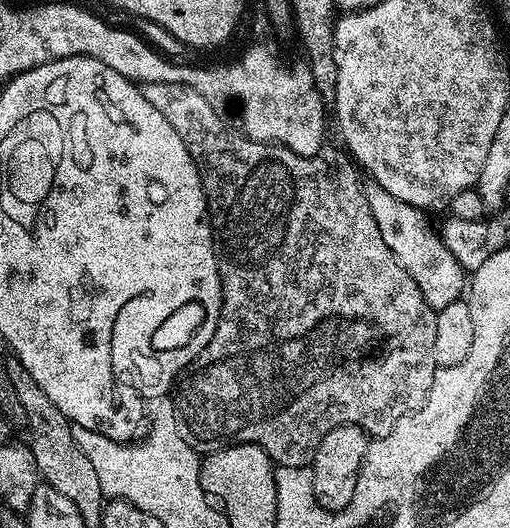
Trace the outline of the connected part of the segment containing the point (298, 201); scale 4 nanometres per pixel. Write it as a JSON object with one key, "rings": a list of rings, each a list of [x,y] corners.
{"rings":[[[142,82],[140,88],[143,97],[147,97],[147,101],[151,101],[151,105],[155,105],[155,109],[159,109],[167,121],[171,121],[171,129],[183,137],[191,157],[201,170],[201,184],[205,190],[205,200],[209,203],[217,268],[221,278],[221,316],[215,333],[175,383],[172,401],[176,407],[177,422],[181,425],[181,436],[198,453],[235,446],[237,443],[254,443],[266,451],[274,464],[303,467],[312,464],[323,437],[327,437],[330,429],[340,423],[354,423],[373,437],[391,433],[398,421],[404,415],[420,409],[431,393],[438,369],[435,361],[437,312],[427,303],[411,273],[407,273],[407,269],[399,265],[395,253],[387,249],[387,241],[383,241],[383,233],[379,233],[379,225],[375,225],[375,217],[371,217],[371,205],[367,205],[363,179],[357,176],[358,168],[354,160],[344,150],[336,151],[332,145],[322,147],[318,155],[303,157],[279,142],[251,139],[240,130],[232,131],[217,116],[220,114],[208,99],[182,83]]]}

